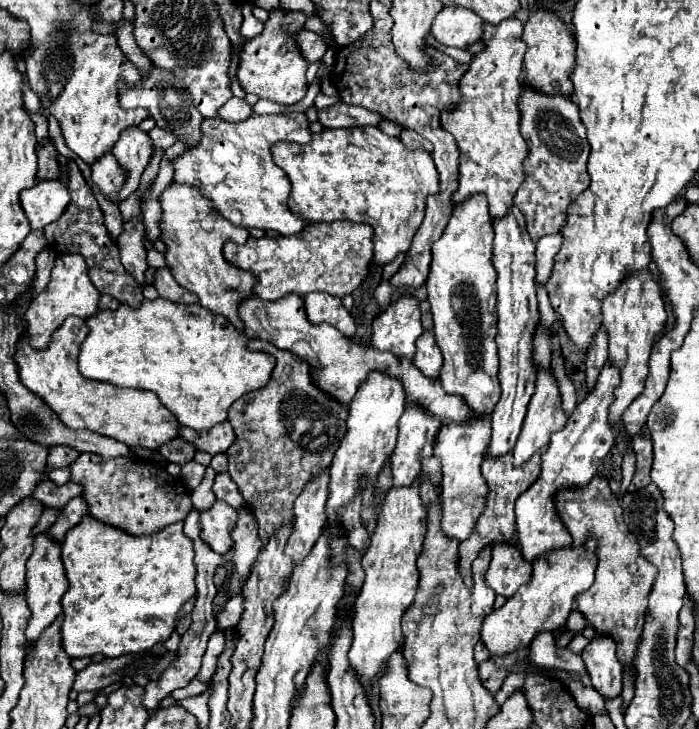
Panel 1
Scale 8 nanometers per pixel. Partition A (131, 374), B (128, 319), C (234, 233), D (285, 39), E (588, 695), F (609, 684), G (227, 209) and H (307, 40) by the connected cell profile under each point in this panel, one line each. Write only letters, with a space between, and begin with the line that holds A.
A B
C
D
E
F
G
H

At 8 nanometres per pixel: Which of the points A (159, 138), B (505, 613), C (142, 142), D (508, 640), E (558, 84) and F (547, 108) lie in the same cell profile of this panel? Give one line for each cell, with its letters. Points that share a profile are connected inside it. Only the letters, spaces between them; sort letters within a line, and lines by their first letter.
A
B D
C
E
F

